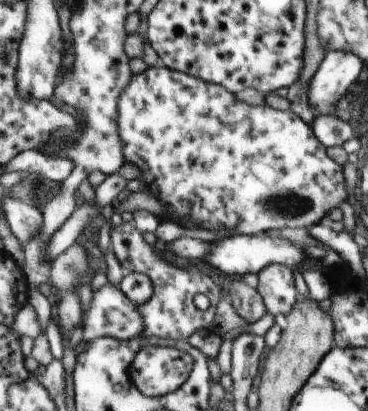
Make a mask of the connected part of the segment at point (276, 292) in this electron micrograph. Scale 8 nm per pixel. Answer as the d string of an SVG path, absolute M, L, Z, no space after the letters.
M271 263L264 266L257 272L258 285L256 291L261 295L266 313L274 316L281 313L286 315L289 309L295 304L295 289L293 288L294 278L291 278L291 269L285 268L285 265Z

